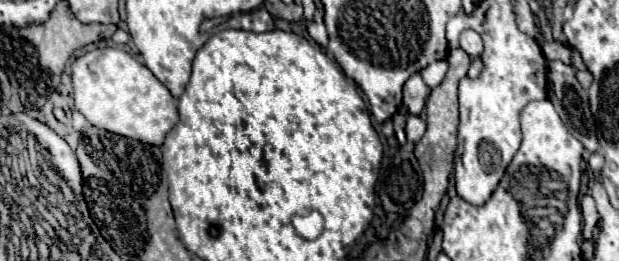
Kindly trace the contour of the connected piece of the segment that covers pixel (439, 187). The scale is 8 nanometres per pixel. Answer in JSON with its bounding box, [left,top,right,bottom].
[411,49,469,229]

